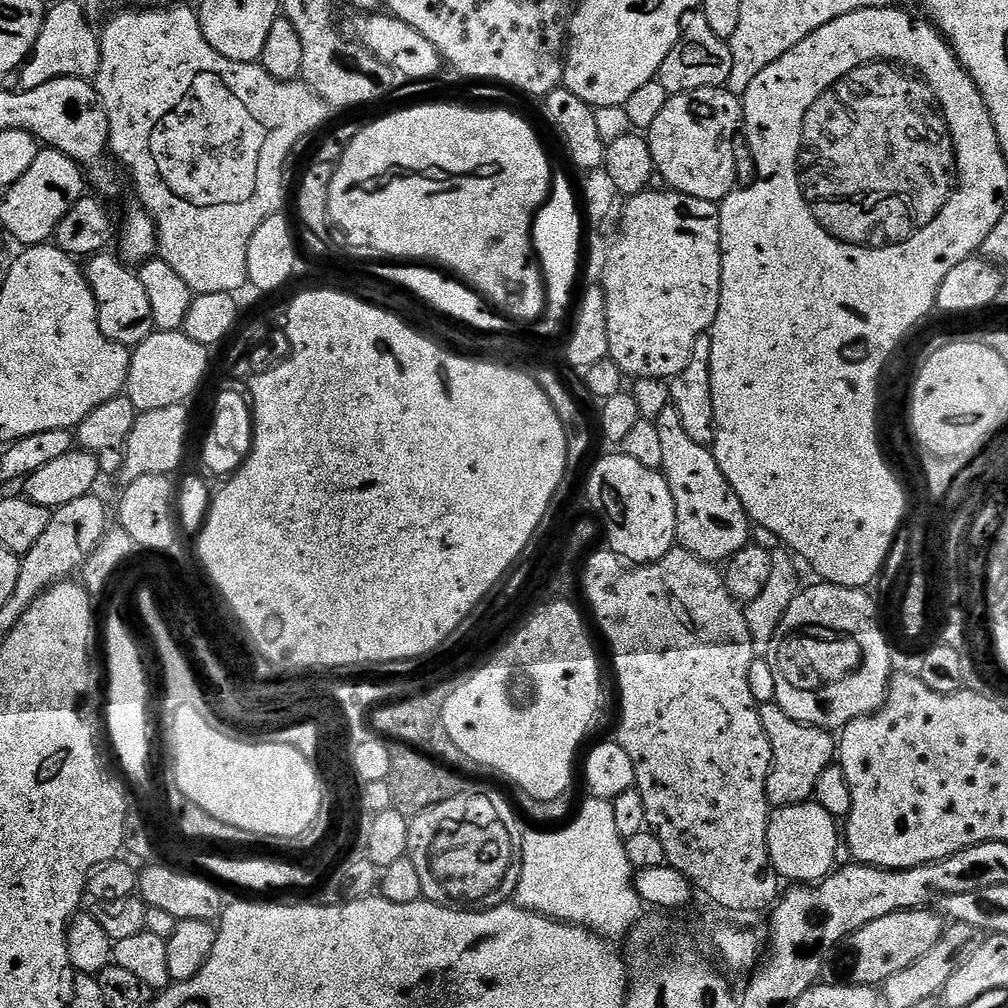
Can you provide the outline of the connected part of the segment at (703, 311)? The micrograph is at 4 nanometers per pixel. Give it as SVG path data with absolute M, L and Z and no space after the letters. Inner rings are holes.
M645 190L631 197L624 205L624 212L620 225L622 235L616 249L612 252L611 263L602 267L604 280L602 287L606 298L606 326L610 334L609 357L623 370L625 377L636 380L667 380L671 381L686 366L692 357L692 348L698 342L700 336L705 335L711 329L714 318L718 314L720 305L720 283L722 282L722 253L720 253L720 210L713 201L703 200L687 196L681 192L663 190L664 192L652 192Z

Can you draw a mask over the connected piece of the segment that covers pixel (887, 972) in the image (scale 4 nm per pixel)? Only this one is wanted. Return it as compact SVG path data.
M913 910L886 914L886 918L878 918L858 929L850 937L850 945L852 944L853 950L856 951L856 965L852 968L851 979L861 986L882 986L890 978L894 978L894 974L898 974L898 970L906 970L906 966L914 966L914 962L918 962L918 958L922 958L922 954L934 950L934 946L944 936L946 924L935 911L933 912L932 910Z

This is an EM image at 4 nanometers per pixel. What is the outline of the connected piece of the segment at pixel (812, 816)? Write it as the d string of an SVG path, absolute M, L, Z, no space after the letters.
M817 802L791 804L785 808L777 808L768 818L768 853L772 864L776 868L776 875L785 881L792 882L819 882L837 867L836 847L841 847L842 836L836 833L838 820L831 816L822 805Z

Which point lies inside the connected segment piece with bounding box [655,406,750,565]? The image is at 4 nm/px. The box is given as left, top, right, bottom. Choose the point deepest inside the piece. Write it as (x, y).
(711, 523)

